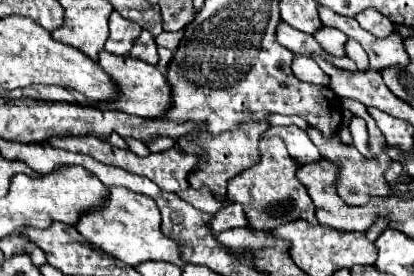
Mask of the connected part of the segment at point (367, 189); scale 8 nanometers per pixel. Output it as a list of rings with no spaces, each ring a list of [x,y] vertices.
[[[309,128],[309,138],[321,150],[325,160],[331,160],[331,162],[341,166],[341,174],[339,174],[337,186],[339,186],[339,194],[343,196],[343,200],[347,204],[365,204],[365,202],[369,202],[369,198],[389,196],[391,194],[391,190],[387,188],[385,176],[383,176],[383,172],[387,170],[387,162],[391,162],[387,152],[383,152],[379,156],[363,156],[355,146],[343,144],[339,136],[331,136],[331,140],[327,140],[317,128]]]

